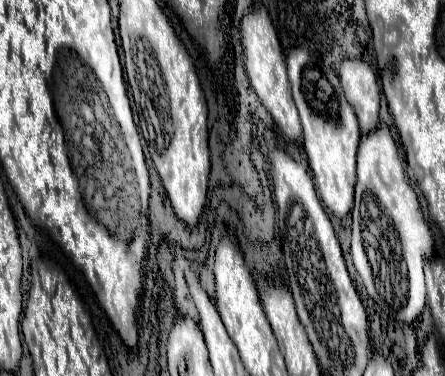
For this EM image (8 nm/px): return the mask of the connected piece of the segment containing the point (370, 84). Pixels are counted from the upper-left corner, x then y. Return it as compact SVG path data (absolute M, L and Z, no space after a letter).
M343 60L339 80L347 102L353 106L361 134L369 134L379 124L379 86L373 68L361 60Z

